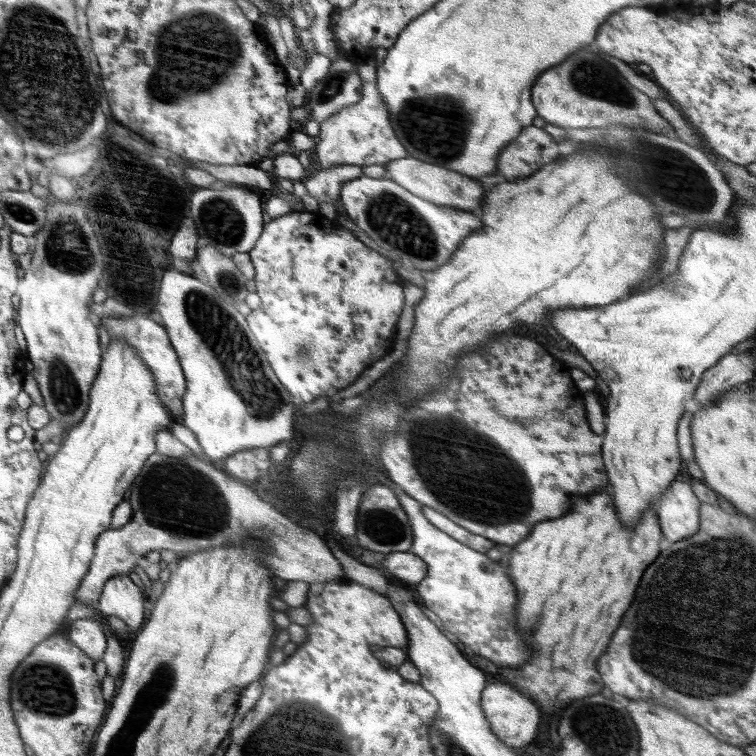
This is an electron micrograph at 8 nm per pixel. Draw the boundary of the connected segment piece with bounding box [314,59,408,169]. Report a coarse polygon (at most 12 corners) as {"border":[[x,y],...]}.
{"border":[[360,67],[362,98],[320,123],[317,168],[385,165],[408,155]]}

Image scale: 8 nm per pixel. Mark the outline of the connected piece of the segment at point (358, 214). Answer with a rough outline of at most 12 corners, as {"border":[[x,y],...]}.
{"border":[[386,177],[342,183],[339,205],[378,253],[420,271],[482,228]]}

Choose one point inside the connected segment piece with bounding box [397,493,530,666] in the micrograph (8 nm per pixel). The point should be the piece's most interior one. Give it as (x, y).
(472, 595)

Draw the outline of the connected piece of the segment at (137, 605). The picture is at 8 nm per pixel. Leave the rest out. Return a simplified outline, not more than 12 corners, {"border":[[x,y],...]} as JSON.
{"border":[[128,575],[108,579],[96,607],[129,631],[148,614]]}

